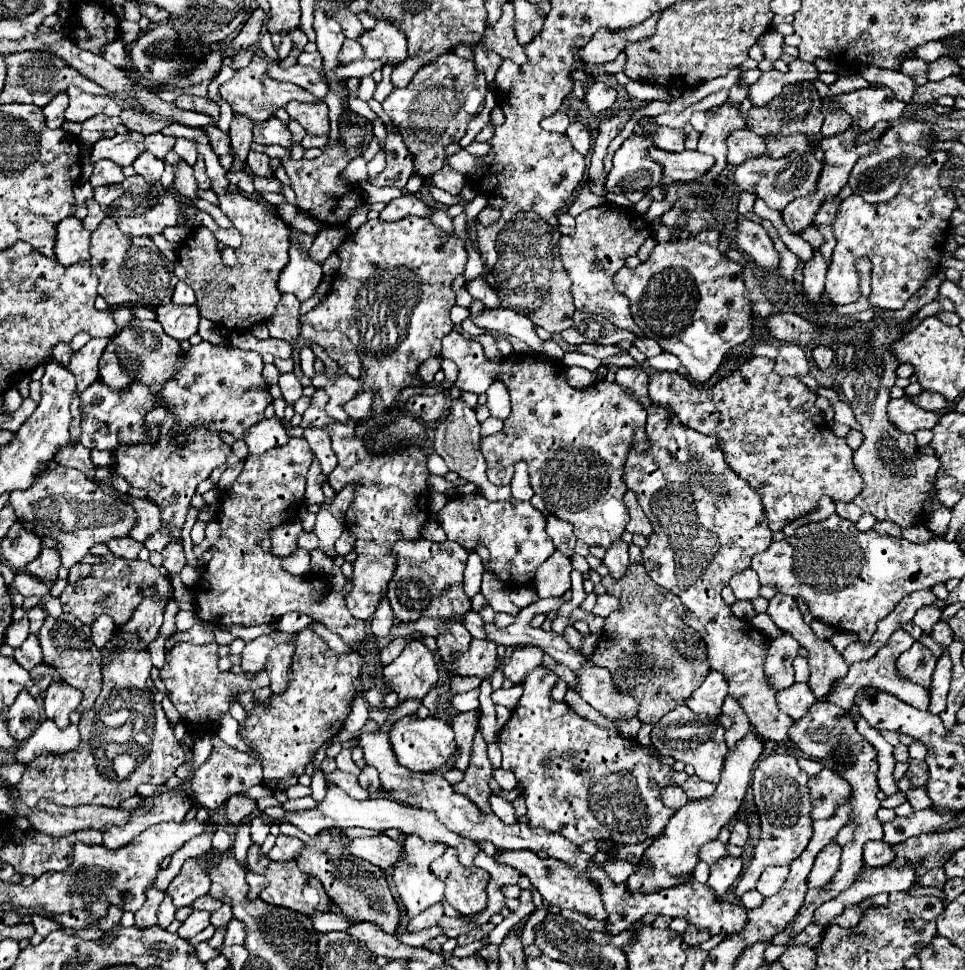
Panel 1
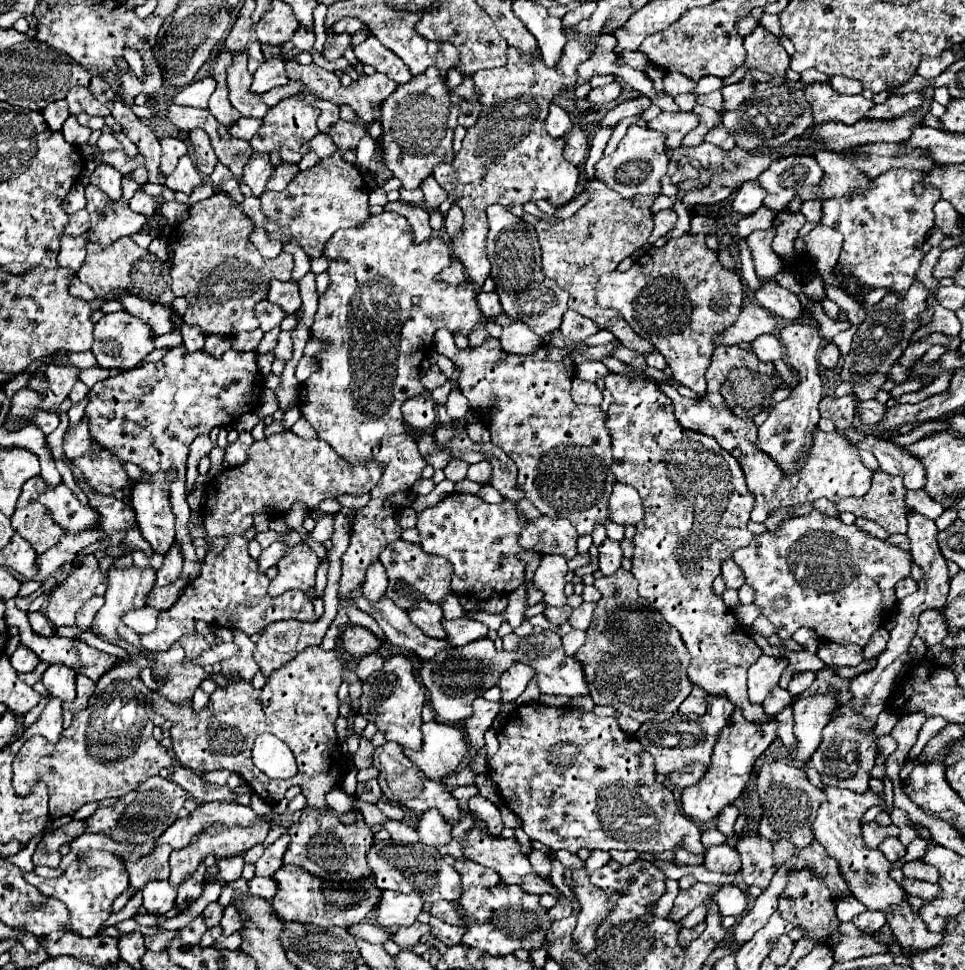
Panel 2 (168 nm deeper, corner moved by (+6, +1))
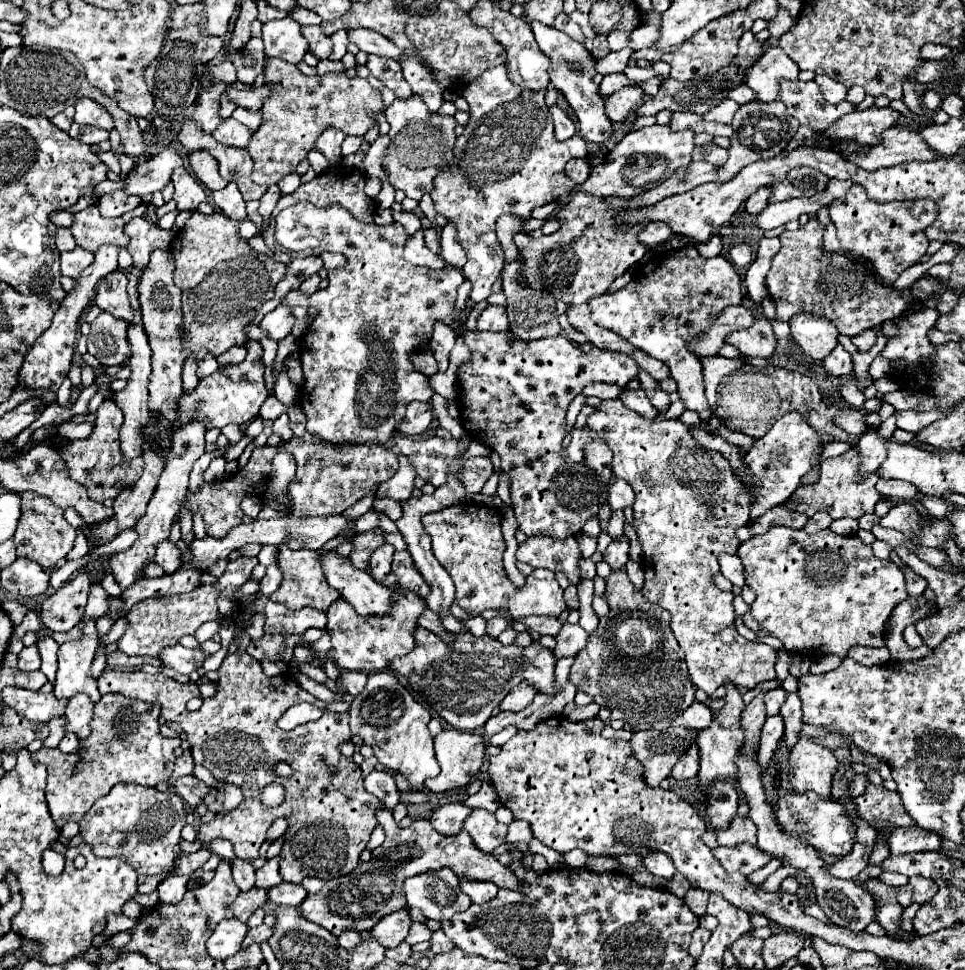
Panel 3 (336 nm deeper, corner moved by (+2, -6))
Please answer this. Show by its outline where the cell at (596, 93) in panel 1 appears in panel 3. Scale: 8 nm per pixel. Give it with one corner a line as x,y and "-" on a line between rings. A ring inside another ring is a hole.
637,86
623,88
607,98
607,116
611,122
625,122
641,104
645,92

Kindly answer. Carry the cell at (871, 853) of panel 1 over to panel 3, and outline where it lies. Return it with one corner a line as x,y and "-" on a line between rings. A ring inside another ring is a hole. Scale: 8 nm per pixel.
919,826
909,828
895,828
889,838
889,848
893,854
907,854
907,852
927,852
937,850
941,846
943,836
933,830
923,830

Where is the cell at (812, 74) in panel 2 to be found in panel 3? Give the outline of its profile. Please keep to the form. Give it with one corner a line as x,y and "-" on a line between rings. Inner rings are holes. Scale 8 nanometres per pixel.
815,76
815,82
819,84
821,88
821,94
831,102
831,104
837,104
837,102
843,102
845,96
847,96
847,88
827,76

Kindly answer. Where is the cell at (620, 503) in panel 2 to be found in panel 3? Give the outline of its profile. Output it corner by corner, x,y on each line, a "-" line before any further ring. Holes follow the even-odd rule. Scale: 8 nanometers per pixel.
611,478
611,482
609,482
609,490
607,490
607,494
609,494
609,504
611,504
611,508
613,510
623,510
623,508
627,508
627,506
633,506
633,488
625,482
625,480
619,480
619,478

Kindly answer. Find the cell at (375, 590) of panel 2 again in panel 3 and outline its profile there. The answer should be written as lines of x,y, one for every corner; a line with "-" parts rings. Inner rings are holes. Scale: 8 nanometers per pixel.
383,544
383,546
379,546
379,548
371,554
369,564
371,564
371,570
373,570
371,576
373,576
375,580
383,580
383,578
387,578
387,574
391,572
393,552
395,552
395,548
393,548
391,544

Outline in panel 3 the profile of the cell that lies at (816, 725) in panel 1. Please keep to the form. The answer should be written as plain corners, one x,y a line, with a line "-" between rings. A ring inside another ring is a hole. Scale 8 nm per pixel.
795,692
793,694
787,694
787,700
781,706
780,715
783,718
785,726
783,738
787,749
791,751
799,739
799,732
803,725
801,720
801,701

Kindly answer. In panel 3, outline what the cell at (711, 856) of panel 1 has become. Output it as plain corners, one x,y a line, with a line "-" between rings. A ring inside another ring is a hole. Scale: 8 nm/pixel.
655,852
655,854
647,854
643,858
643,866
653,874
653,876
661,876
661,878
671,878
675,874
675,866
671,862
671,858
663,852

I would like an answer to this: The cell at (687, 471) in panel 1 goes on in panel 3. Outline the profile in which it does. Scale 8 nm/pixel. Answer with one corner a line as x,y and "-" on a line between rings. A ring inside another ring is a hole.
619,398
599,402
595,412
587,418
585,426
607,442
613,452
613,474
629,482
635,490
633,526
637,528
637,536
643,548
643,594
649,602
659,604
671,614
669,626
685,654
693,684
703,692
713,694
713,690
723,684
723,678
731,678
733,684
745,688
755,688
759,682
775,678
777,652
767,644
755,644
739,636
733,624
733,594
715,588
711,582
711,576
719,572
719,552
735,554
741,544
735,538
735,530
749,524
751,498
747,494
747,488
733,476
731,464
721,454
703,450
703,446
695,442
689,428
681,420
653,422
639,418
639,414
627,410

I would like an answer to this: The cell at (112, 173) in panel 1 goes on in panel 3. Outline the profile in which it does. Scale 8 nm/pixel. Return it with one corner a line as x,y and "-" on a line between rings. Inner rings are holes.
117,190
113,194
105,194
97,206
105,218
117,218
117,216
137,208
139,204
143,204
143,200
139,196
127,196
121,190

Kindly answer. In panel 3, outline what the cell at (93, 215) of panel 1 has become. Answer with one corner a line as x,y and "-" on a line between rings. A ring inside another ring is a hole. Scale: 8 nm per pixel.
59,228
57,236
55,236
55,248
59,252
67,252
67,250
73,250
75,246
75,238
71,236
71,230
69,228

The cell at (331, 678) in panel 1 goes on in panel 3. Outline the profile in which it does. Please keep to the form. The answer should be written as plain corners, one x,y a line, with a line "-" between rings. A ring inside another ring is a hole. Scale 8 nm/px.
235,652
225,658
219,668
217,684
217,694
203,698
203,706
195,712
187,710
187,702
193,696
201,696
199,688
191,690
189,684
179,684
163,674
127,674
105,668
99,678
99,692
123,694
143,702
157,700
161,704
161,716
169,722
179,722
181,730
187,734
193,760
205,766
217,780
231,782
243,790
245,798
235,810
217,814
213,822
199,828
197,838
203,844
215,838
225,838
233,844
237,858
253,862
259,856
259,848
271,822
283,818
287,806
291,806
287,816
289,826
283,836
283,880
295,884
301,884
307,876
331,880
355,870
359,854
365,850
367,840
377,826
375,812
385,808
385,804
363,788
361,768
351,758
341,756
337,748
341,742
347,742
347,714
331,714
325,702
305,692
289,674
267,678
261,664
247,652
-
299,702
309,702
321,708
323,716
315,722
283,732
277,726
277,720
289,706
-
279,762
289,764
293,774
287,778
277,776
273,768
-
271,782
279,782
285,788
285,806
281,804
273,810
265,808
259,800
261,790

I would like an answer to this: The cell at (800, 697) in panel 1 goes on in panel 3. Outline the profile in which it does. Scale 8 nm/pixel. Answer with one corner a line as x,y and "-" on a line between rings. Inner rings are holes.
779,686
779,688
775,688
775,690
769,690
767,694
765,694
765,712
767,712
767,716
775,716
775,714
779,714
779,708
781,708
781,704
783,704
783,700
787,698
787,692

